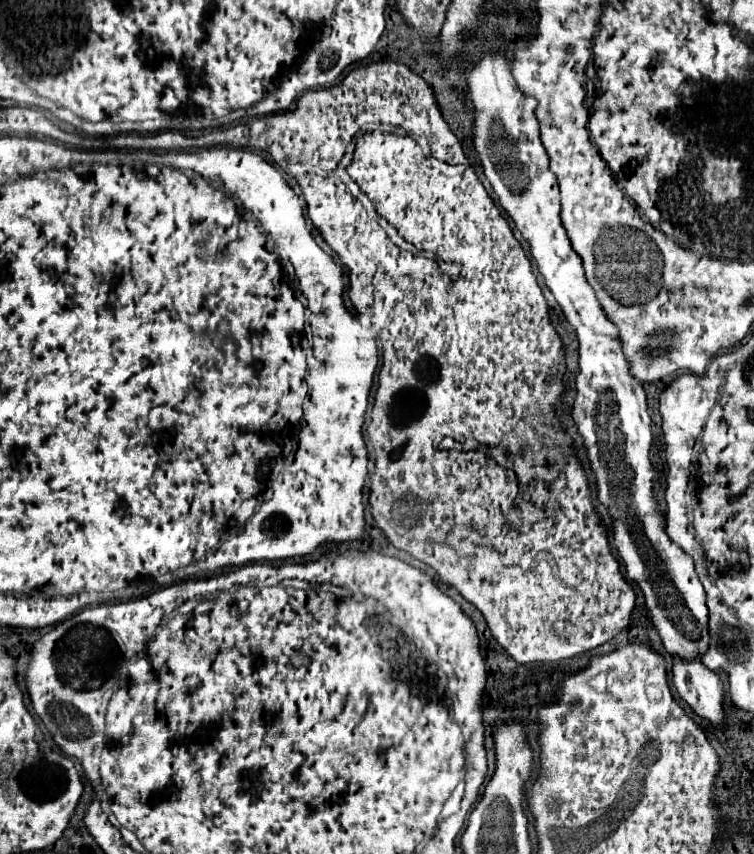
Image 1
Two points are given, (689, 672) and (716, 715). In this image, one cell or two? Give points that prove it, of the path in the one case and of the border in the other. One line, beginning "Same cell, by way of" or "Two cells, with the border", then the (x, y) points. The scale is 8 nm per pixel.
Same cell, by way of (704, 693)

